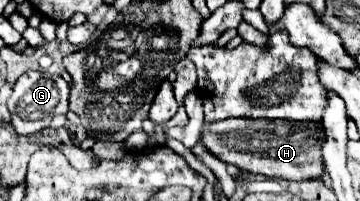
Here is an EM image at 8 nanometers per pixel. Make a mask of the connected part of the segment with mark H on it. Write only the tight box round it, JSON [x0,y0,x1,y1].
[201,118,323,180]

